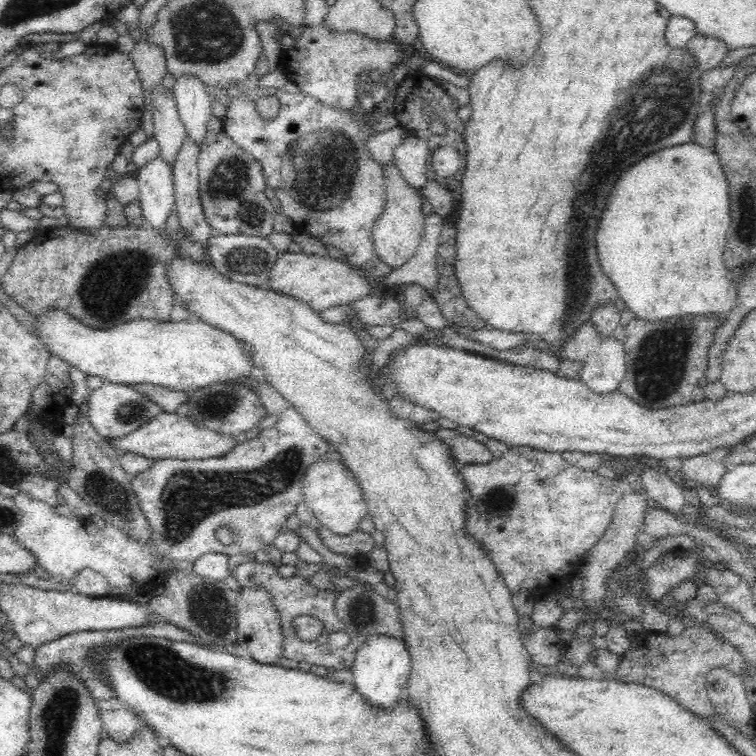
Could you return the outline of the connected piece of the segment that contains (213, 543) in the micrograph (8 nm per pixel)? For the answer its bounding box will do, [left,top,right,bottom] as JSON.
[131,406,331,562]

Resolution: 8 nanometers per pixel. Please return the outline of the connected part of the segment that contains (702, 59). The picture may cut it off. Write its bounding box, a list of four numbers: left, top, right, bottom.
[687,34,730,73]

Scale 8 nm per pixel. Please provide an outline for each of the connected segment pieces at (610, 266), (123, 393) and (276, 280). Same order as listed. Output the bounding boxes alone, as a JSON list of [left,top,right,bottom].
[[596,143,737,320],[87,381,164,439],[269,251,371,313]]

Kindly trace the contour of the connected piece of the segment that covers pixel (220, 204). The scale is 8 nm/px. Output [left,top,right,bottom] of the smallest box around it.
[197,130,278,238]

